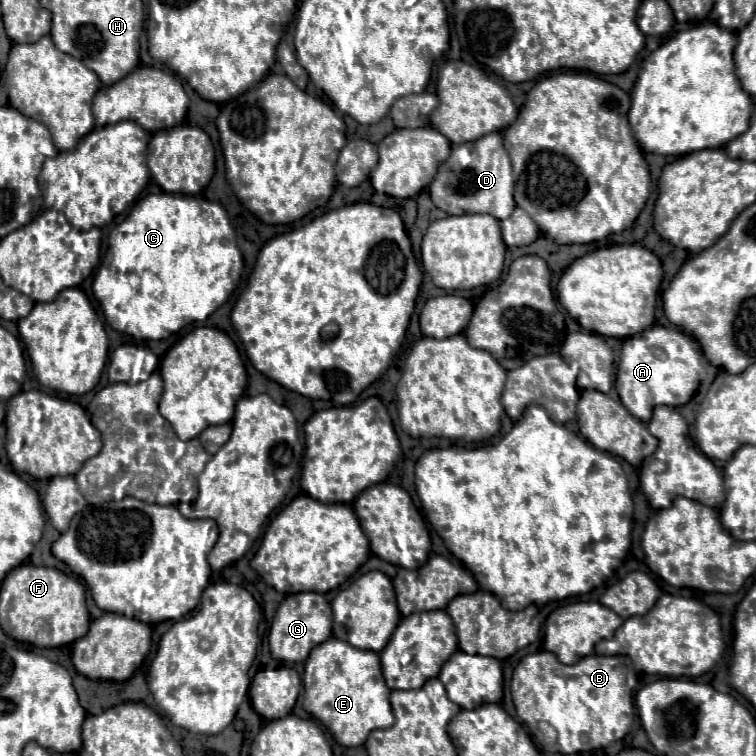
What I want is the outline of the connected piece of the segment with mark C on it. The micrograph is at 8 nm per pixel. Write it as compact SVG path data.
M162 192L136 202L122 224L110 236L107 256L94 276L94 298L100 302L106 322L138 340L164 340L184 326L204 322L234 292L242 274L242 252L226 210L218 202L200 196Z

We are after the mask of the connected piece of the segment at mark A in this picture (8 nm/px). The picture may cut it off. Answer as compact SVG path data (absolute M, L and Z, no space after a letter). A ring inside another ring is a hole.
M652 326L641 334L623 340L616 390L626 410L634 418L648 422L652 416L652 406L686 404L700 386L700 370L700 354L694 346L694 340L688 334L664 326Z

